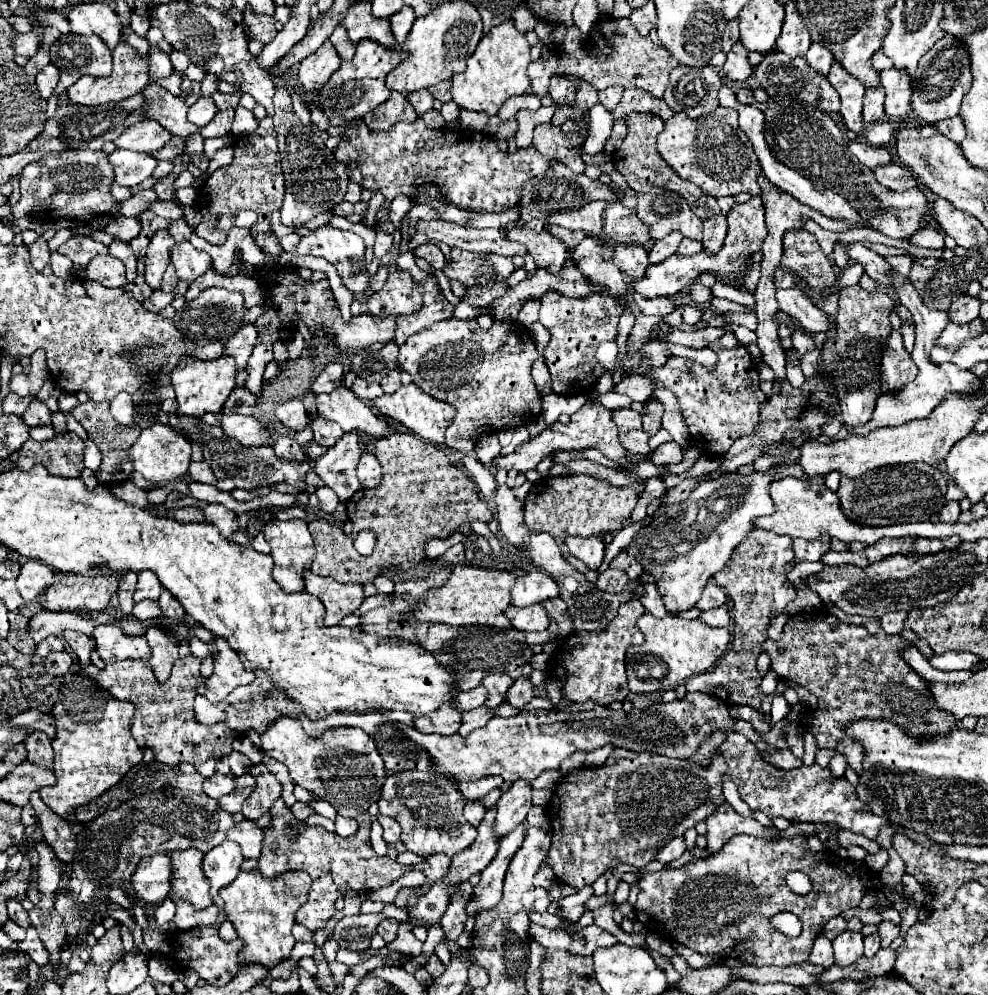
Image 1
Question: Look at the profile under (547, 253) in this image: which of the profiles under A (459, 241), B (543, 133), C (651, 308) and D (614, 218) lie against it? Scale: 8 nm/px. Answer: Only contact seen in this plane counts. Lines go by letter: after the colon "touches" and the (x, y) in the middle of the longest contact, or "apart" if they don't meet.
A: touches (519, 242)
B: apart
C: apart
D: apart

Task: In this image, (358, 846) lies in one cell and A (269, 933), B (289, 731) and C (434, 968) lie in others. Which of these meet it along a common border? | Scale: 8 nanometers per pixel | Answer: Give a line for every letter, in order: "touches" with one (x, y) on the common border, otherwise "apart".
A: touches (283, 873)
B: touches (361, 812)
C: apart

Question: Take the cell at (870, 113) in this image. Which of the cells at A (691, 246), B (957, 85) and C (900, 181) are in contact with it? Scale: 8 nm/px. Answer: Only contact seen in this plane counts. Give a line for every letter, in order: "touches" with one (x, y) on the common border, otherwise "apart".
A: apart
B: apart
C: apart

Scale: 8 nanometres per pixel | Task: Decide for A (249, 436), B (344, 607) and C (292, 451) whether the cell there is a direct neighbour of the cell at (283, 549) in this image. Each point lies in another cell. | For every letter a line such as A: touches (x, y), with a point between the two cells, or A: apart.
A: apart
B: touches (304, 580)
C: apart

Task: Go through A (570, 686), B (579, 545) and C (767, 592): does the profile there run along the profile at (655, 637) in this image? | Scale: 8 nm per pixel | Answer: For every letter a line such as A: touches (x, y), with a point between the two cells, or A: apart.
A: touches (629, 647)
B: apart
C: touches (716, 662)

